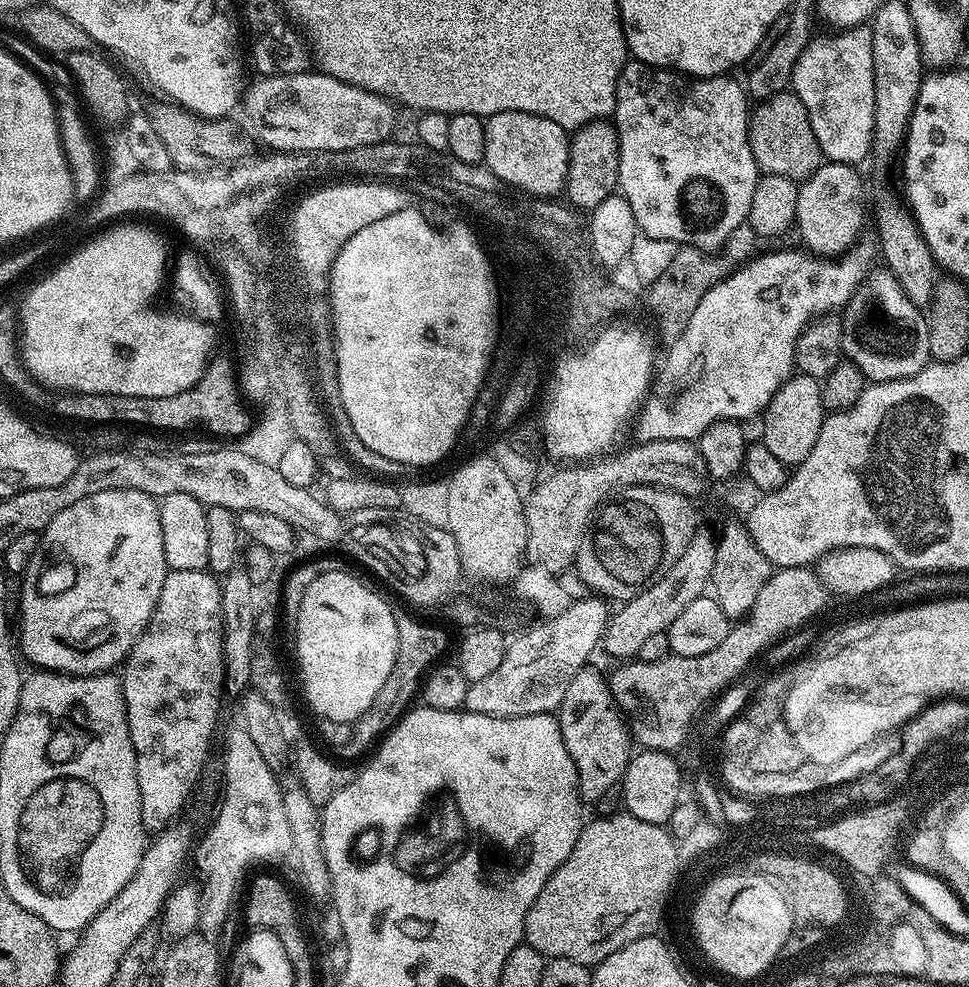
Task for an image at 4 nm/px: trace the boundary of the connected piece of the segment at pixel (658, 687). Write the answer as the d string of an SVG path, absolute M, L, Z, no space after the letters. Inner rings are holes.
M811 567L802 568L776 568L772 577L762 586L758 598L754 598L754 606L748 611L743 620L733 623L732 629L726 634L726 639L714 650L706 650L706 654L694 654L693 656L673 656L669 654L658 662L640 662L639 660L625 661L616 666L616 670L608 676L608 686L617 707L621 713L627 715L629 733L635 743L649 751L665 751L669 754L679 749L682 738L690 735L688 728L692 719L700 712L700 707L707 700L712 700L727 684L732 684L752 664L752 659L759 652L764 652L775 640L780 640L791 628L804 624L808 619L821 615L818 606L826 606L820 600L820 591L826 587L823 580Z

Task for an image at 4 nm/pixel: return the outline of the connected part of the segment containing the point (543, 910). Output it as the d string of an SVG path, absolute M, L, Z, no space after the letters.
M627 810L619 811L614 813L609 820L589 819L585 823L574 850L570 850L566 862L562 862L562 866L558 866L558 870L554 870L554 874L546 882L546 886L542 886L542 894L538 894L538 898L530 906L530 910L524 919L524 940L531 948L541 952L545 958L569 960L585 966L595 966L601 964L606 958L610 958L610 954L622 950L622 946L626 946L643 936L651 936L661 927L664 919L668 883L674 881L672 878L672 864L676 864L676 856L672 856L672 844L668 844L668 838L672 835L672 832L667 827L659 824L642 822L642 818L634 818Z

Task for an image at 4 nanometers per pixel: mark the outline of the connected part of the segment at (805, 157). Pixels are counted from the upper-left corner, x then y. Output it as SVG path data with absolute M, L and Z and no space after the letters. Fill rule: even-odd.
M791 90L759 101L751 109L748 141L756 159L757 169L761 173L784 175L795 182L803 182L812 176L822 163L818 138L814 138L814 126L810 126L810 114Z

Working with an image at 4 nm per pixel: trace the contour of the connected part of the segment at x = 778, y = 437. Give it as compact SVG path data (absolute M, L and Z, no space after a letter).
M794 374L774 394L774 398L762 413L764 420L764 436L762 443L778 462L785 466L795 466L814 450L814 442L818 442L818 430L822 430L822 422L826 415L824 399L820 393L821 381Z

